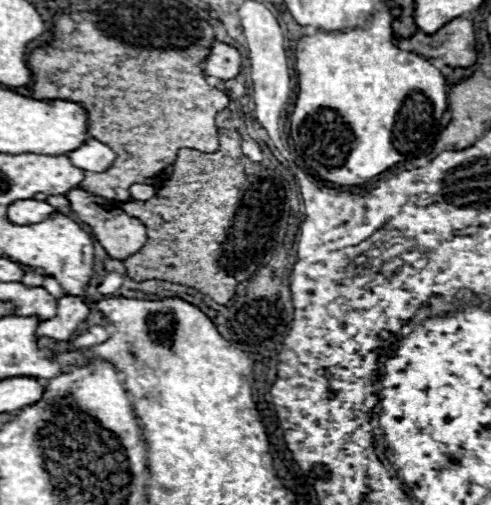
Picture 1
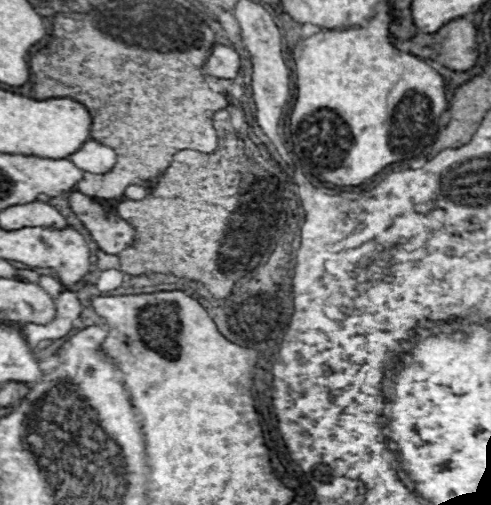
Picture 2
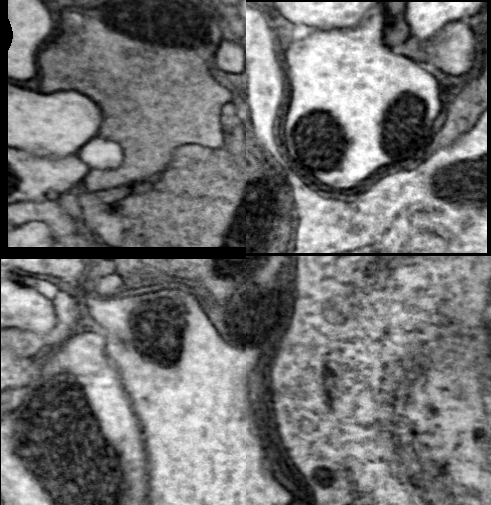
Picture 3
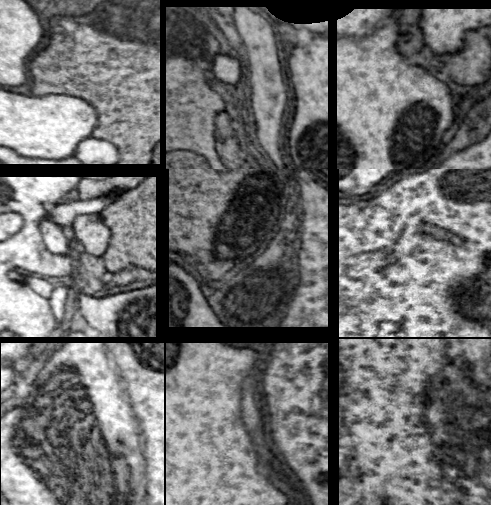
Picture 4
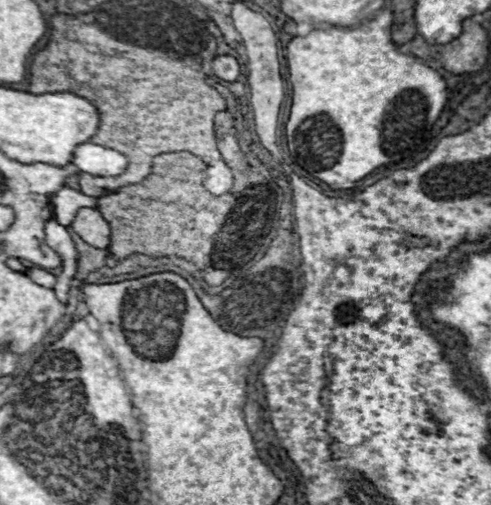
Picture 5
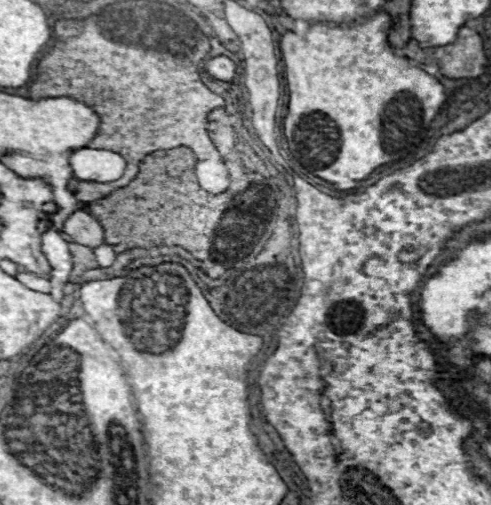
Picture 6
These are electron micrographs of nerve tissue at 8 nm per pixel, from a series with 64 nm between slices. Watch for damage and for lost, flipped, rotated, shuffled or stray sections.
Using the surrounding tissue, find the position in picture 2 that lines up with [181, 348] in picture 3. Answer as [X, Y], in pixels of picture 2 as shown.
[181, 342]

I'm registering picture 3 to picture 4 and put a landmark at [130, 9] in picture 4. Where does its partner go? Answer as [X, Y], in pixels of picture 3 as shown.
[138, 7]

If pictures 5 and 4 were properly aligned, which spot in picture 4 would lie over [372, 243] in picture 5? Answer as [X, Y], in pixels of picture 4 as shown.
[385, 246]

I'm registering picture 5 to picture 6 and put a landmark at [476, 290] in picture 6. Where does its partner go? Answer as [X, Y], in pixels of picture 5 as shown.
[467, 286]

